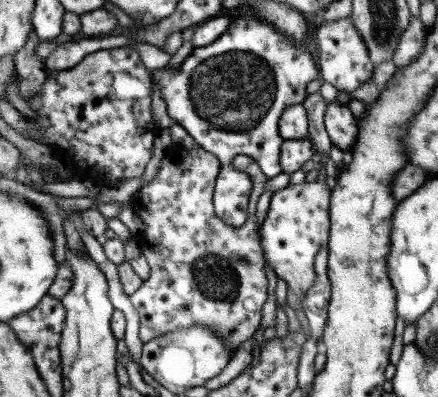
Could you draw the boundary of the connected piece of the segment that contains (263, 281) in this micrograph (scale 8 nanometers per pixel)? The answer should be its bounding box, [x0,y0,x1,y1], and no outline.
[130,146,270,351]

